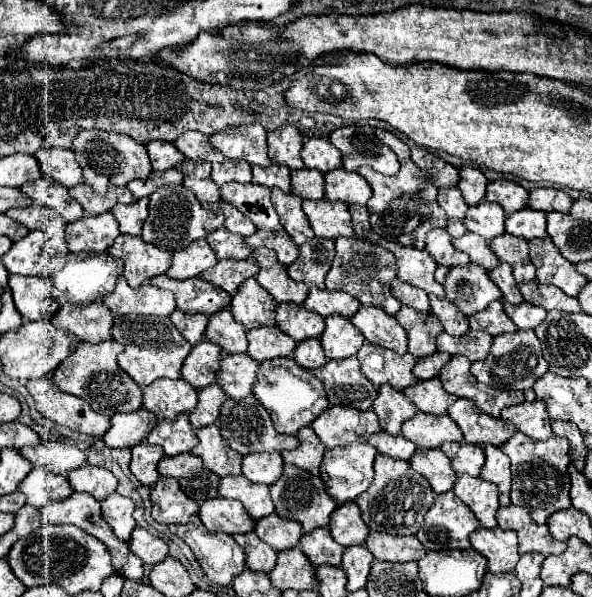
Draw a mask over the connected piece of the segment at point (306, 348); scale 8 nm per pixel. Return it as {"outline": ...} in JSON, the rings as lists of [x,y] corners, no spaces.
{"outline":[[[304,339],[296,345],[294,353],[292,353],[294,361],[306,369],[316,369],[316,367],[322,367],[326,363],[326,357],[324,357],[324,351],[322,351],[322,345],[318,339]]]}

